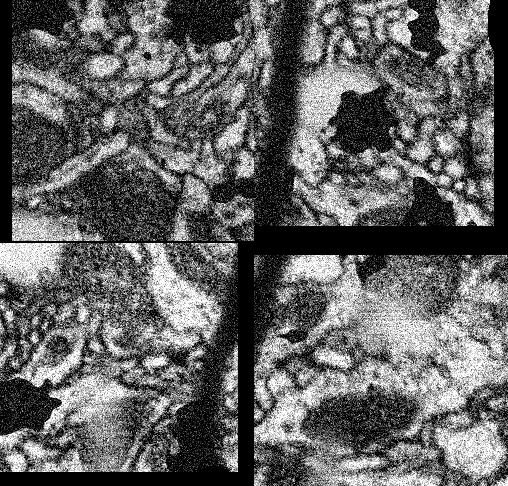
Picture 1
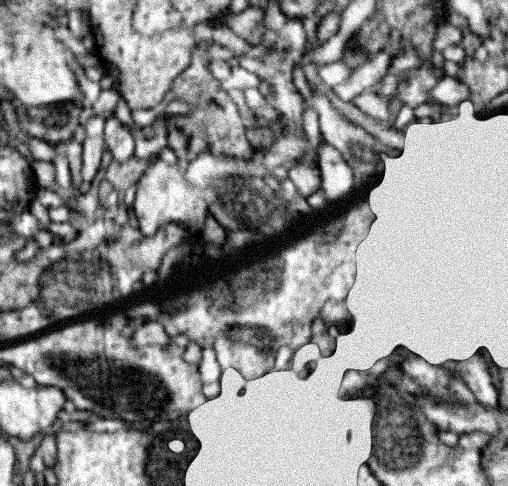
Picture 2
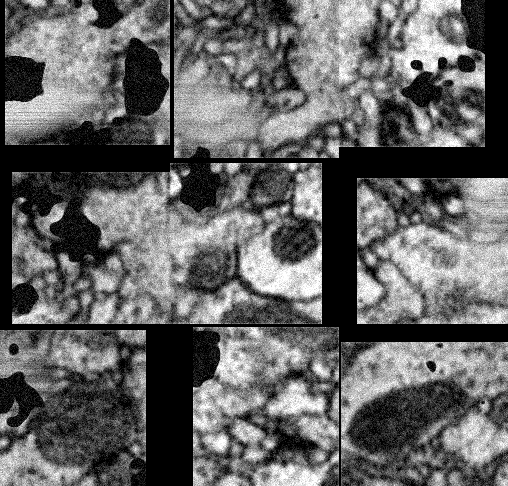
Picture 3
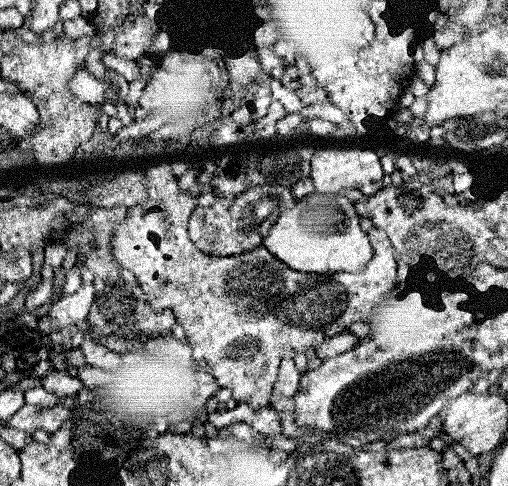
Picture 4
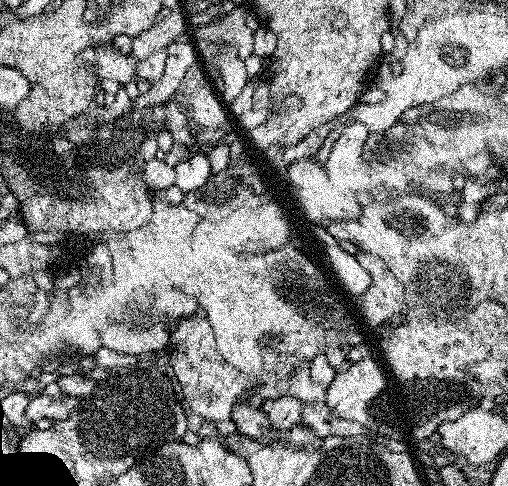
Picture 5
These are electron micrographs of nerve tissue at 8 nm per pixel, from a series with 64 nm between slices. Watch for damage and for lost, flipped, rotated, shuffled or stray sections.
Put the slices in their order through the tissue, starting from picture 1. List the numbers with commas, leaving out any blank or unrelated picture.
1, 2, 4, 5, 3

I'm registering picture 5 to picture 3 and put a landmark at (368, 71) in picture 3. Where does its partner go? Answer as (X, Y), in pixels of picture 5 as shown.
(362, 102)

